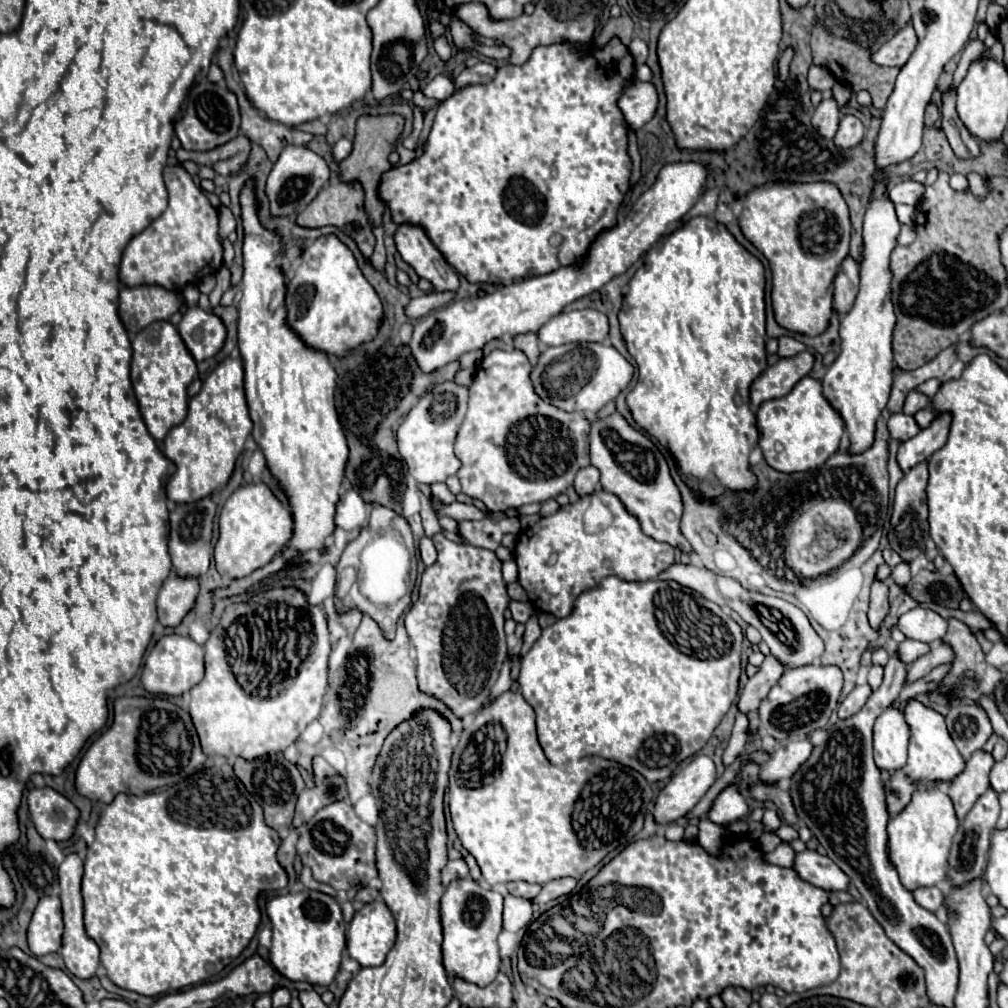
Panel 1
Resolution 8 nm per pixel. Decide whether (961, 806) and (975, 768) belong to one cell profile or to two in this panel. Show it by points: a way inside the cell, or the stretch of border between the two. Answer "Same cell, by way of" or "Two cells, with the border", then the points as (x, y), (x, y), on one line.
Same cell, by way of (969, 787)

